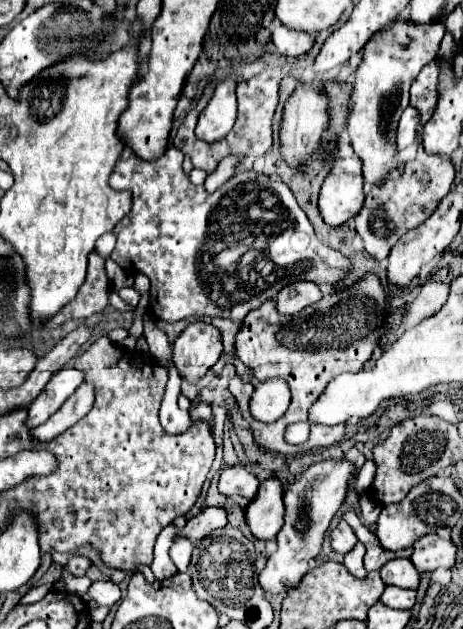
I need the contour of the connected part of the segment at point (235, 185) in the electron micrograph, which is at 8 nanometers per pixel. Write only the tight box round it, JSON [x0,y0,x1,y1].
[110,145,350,325]

